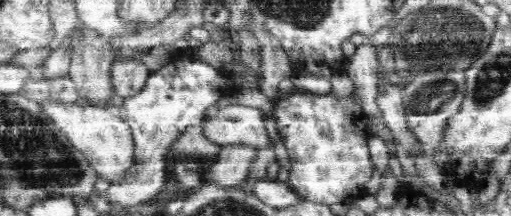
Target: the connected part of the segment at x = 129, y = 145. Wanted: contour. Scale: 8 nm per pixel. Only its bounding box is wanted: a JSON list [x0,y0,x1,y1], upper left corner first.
[39,100,135,183]

